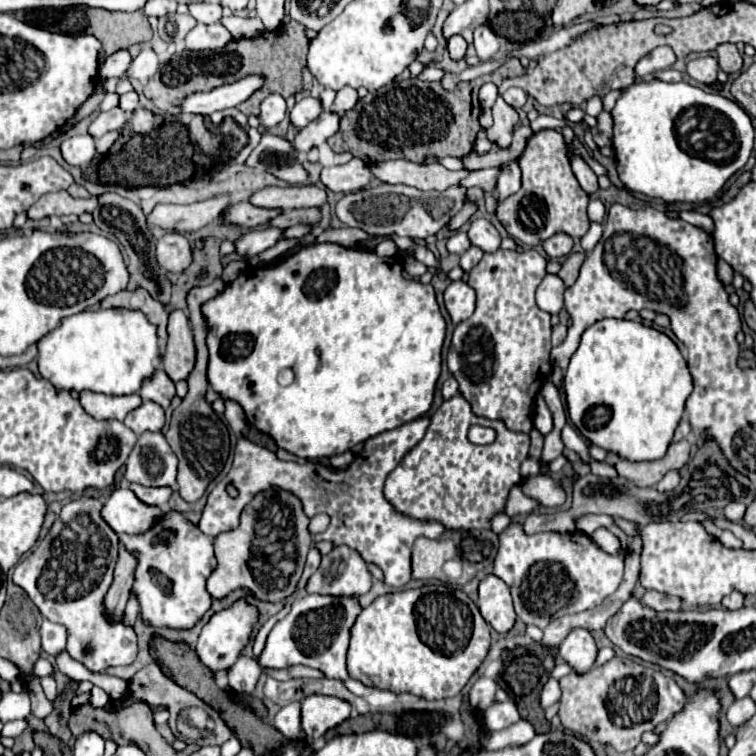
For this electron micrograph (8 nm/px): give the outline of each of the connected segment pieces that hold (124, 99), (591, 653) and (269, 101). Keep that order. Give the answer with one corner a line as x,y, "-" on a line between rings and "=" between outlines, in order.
130,91
126,95
120,95
120,109
126,113
132,113
138,107
138,95
136,91
=
572,629
566,639
558,647
560,657
572,665
578,673
586,673
592,669
592,663
596,659
596,643
590,631
586,629
=
268,95
260,105
260,133
268,133
286,115
286,101
280,95

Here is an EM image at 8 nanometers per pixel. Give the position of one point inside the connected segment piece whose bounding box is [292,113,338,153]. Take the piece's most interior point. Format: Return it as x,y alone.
315,134

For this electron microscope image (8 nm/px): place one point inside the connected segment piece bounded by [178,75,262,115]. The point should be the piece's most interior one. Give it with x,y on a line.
206,102

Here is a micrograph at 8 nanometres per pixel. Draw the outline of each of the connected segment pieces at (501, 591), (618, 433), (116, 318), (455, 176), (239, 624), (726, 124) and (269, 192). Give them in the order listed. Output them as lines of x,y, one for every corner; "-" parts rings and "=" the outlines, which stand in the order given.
486,575
480,581
480,599
478,607
482,617
498,631
508,633
514,627
516,613
512,607
512,597
508,585
496,575
=
602,319
602,321
596,321
592,327
588,327
582,335
582,341
580,341
580,347
578,351
572,355
570,359
570,365
566,369
566,375
564,375
564,391
566,391
566,403
568,403
568,415
572,419
572,423
578,427
578,431
592,443
592,445
598,445
610,453
616,453
618,457
624,457
628,461
656,461
656,459
662,459
666,455
666,449
674,437
674,429
678,427
680,419
682,419
682,413
684,413
684,403
688,399
688,395
692,393
692,375
688,371
688,365
680,353
680,349
676,347
676,343
652,329
652,327
646,327
638,321
628,321
628,319
=
82,311
66,317
58,329
38,341
38,369
56,389
132,395
140,391
144,379
154,375
154,361
162,359
156,331
158,327
152,325
142,311
=
382,161
372,167
372,175
384,183
404,183
422,191
444,191
466,177
468,171
448,171
442,165
418,165
412,161
=
238,601
232,609
226,609
226,611
220,611
220,613
214,613
210,617
210,621
204,625
202,633
200,633
200,639
198,639
198,645
196,645
196,653
200,657
200,661
210,669
210,671
218,671
218,669
226,669
226,667
232,667
240,655
240,651
246,647
248,639
250,639
250,633
252,633
252,627
256,623
256,609
246,605
244,601
=
656,77
638,79
622,89
612,109
614,119
614,153
620,181
636,193
644,193
666,203
704,203
710,201
724,183
740,171
752,153
752,121
750,115
732,99
706,93
686,81
664,83
=
288,185
264,187
250,195
250,203
262,209
300,209
322,207
326,203
326,189
318,185

